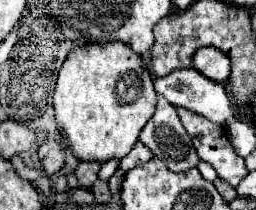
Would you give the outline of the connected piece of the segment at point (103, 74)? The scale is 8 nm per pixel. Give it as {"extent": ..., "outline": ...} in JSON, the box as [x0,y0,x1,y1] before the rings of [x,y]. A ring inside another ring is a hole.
{"extent":[54,42,156,162],"outline":[[[106,42],[106,44],[86,44],[74,48],[64,60],[56,90],[54,90],[54,110],[58,128],[62,128],[62,136],[68,142],[72,154],[80,160],[96,160],[106,162],[110,158],[124,158],[128,150],[136,144],[140,130],[152,118],[156,108],[156,90],[152,86],[152,76],[144,60],[128,48],[128,44]]]}

